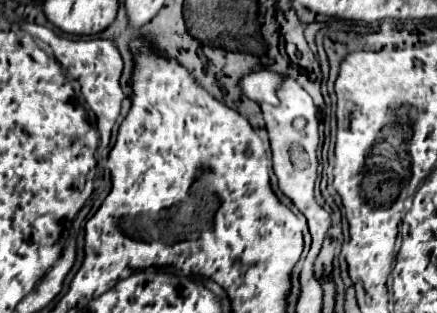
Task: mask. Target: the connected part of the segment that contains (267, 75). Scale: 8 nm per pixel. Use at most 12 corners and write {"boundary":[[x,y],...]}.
{"boundary":[[277,72],[247,74],[239,86],[247,98],[277,106]]}

